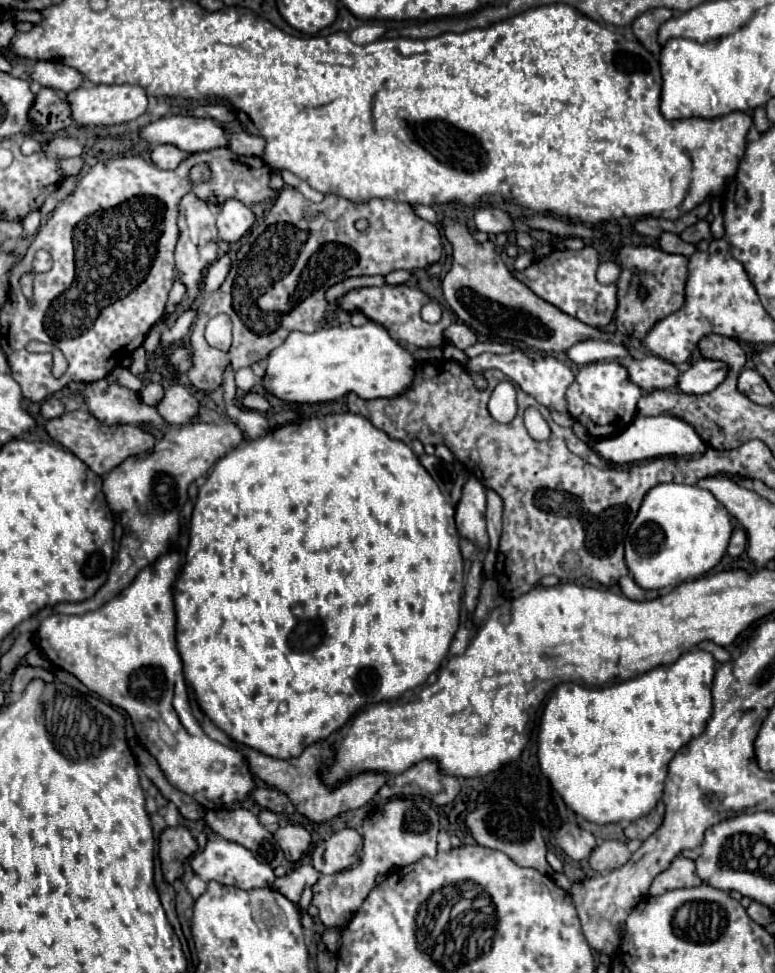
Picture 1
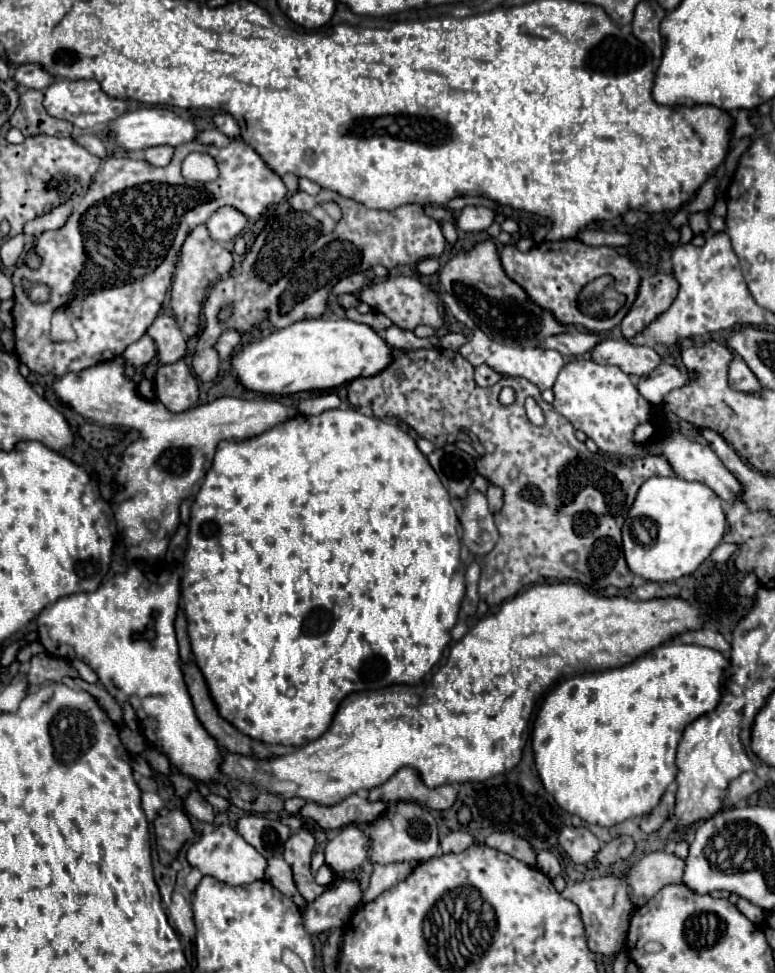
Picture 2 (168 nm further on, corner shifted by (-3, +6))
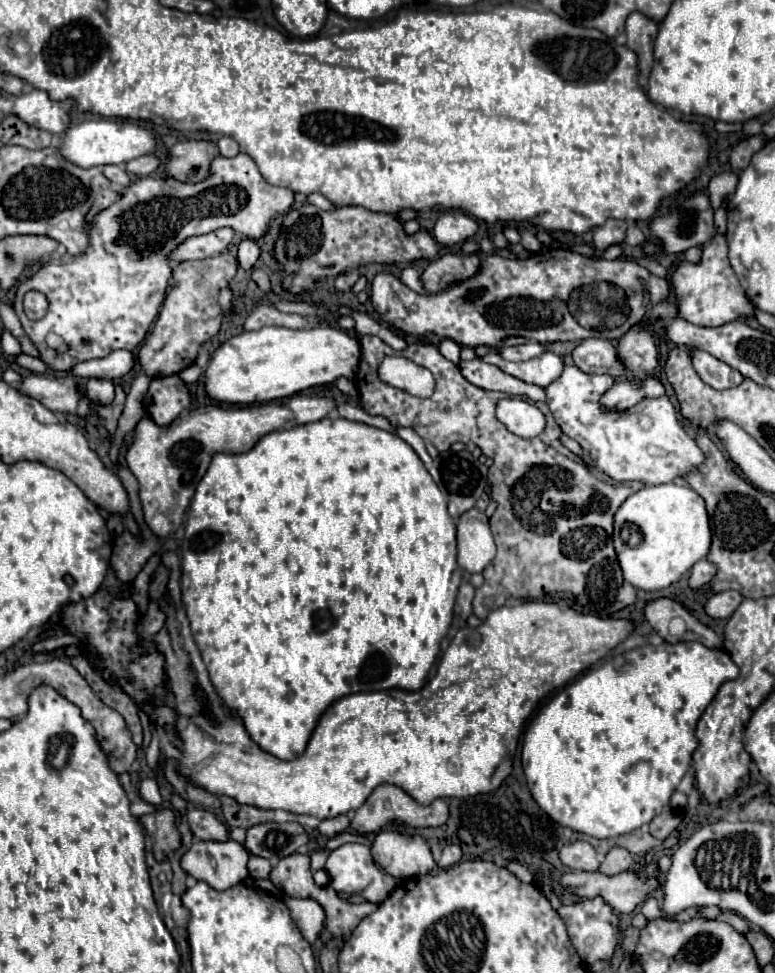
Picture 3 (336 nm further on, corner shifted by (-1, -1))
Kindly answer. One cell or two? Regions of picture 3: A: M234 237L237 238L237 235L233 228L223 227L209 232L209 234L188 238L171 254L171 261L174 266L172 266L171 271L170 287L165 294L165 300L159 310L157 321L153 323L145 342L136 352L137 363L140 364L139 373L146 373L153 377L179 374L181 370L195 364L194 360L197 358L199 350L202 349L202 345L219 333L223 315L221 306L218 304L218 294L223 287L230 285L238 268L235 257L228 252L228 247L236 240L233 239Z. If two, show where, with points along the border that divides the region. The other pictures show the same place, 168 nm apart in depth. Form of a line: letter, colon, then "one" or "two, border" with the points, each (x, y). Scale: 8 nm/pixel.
A: two, border (227, 252), (223, 251), (207, 258), (183, 259), (174, 264)

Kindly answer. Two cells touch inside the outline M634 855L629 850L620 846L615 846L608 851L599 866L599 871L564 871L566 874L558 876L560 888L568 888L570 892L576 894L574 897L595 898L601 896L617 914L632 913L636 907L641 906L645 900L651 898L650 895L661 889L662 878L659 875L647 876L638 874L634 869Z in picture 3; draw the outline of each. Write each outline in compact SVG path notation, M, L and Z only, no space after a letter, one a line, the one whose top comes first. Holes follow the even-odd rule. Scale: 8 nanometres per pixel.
M615 846L601 858L599 871L608 876L619 874L619 872L634 868L633 861L634 855L630 854L629 850Z
M634 868L619 872L619 874L613 874L608 876L602 874L600 871L564 871L566 874L558 876L558 884L560 888L568 888L570 892L576 894L574 897L579 898L595 898L595 896L601 896L604 898L610 906L615 910L617 914L632 913L636 907L641 906L645 900L651 898L650 895L656 890L661 889L662 878L659 875L647 876L644 874L638 874Z

